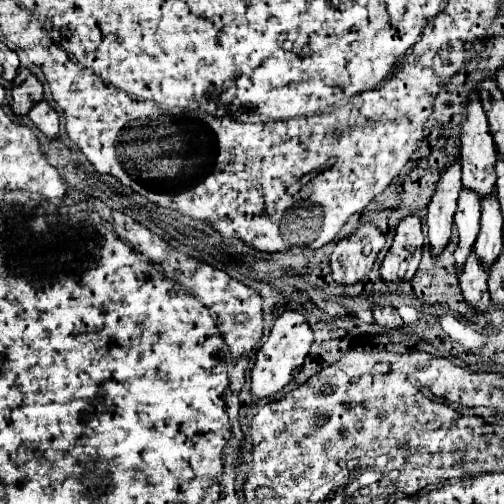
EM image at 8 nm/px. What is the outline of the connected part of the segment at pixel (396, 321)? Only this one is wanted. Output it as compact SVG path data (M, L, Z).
M374 306L372 314L374 314L374 322L384 328L398 328L404 324L398 310L392 306Z

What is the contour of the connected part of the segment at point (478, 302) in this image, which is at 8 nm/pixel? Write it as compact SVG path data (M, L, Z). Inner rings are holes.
M474 248L470 252L470 256L466 258L466 264L462 266L458 280L460 280L460 288L462 288L466 302L472 304L476 310L486 310L490 304L490 292L486 286L488 270L480 262L480 258L476 256Z

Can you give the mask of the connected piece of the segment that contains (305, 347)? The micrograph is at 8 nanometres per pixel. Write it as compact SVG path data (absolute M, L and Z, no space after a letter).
M284 310L274 322L270 338L266 340L266 344L260 346L260 350L256 354L256 364L252 368L254 398L258 398L258 400L268 398L268 396L276 394L280 388L284 388L300 372L312 342L314 342L314 334L312 334L310 324L306 322L306 318L298 310Z

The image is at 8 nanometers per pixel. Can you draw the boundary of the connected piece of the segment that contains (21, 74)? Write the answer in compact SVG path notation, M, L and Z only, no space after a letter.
M20 66L12 82L10 96L12 96L12 102L10 102L12 110L24 116L28 114L28 108L32 108L36 100L42 100L42 84L28 68Z

